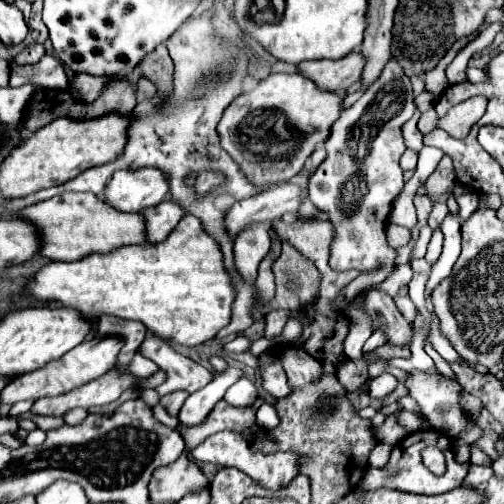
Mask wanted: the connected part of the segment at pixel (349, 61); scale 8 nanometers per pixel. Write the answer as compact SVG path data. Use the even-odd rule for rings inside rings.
M359 50L339 60L311 60L299 64L301 74L315 80L319 88L339 90L339 94L345 94L347 88L361 78L363 68L365 68L365 56Z

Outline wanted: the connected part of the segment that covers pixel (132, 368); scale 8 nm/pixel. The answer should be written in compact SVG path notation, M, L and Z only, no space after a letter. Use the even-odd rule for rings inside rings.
M137 353L133 357L129 366L127 366L127 374L131 372L131 376L135 378L151 378L159 368L155 366L155 362L151 362L149 358L142 357L141 354Z

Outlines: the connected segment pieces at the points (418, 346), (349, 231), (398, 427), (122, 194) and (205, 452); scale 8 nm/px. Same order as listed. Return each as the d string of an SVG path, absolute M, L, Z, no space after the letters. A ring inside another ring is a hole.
M417 309L417 315L413 322L416 333L411 342L411 356L409 358L395 358L389 364L397 366L401 370L429 370L433 368L431 356L425 352L425 332L421 330L424 318Z
M391 58L381 76L363 92L363 96L343 112L343 118L339 118L339 122L335 122L335 126L331 128L331 138L325 142L327 148L327 158L325 162L317 168L317 172L309 178L309 200L323 212L329 214L329 220L335 224L337 236L335 242L331 244L331 258L329 264L335 270L351 270L357 268L363 274L359 278L355 278L351 284L347 284L343 288L343 294L339 294L331 308L339 314L347 312L349 302L365 288L371 288L373 284L383 282L395 266L395 250L387 244L385 240L385 226L387 226L387 218L391 212L391 204L397 198L397 194L401 192L405 180L403 180L403 170L399 168L399 158L405 152L405 140L403 140L403 132L401 126L413 116L415 112L415 102L413 102L413 90L411 90L411 82L409 76L405 76L401 64ZM381 264L381 270L375 270L375 266Z
M393 414L393 416L387 416L381 426L373 428L373 434L375 434L375 438L377 438L379 442L385 442L385 444L389 444L389 446L395 446L395 444L399 444L403 438L407 438L411 432L409 432L403 424L399 424L397 416Z
M141 168L135 172L115 172L103 200L127 212L141 212L161 204L169 196L169 178L157 168Z
M231 432L213 434L211 438L207 438L207 442L193 448L191 454L193 454L195 462L209 462L209 464L219 464L219 466L235 466L235 468L243 470L247 476L251 476L253 482L257 482L259 486L263 486L267 490L273 490L273 492L285 488L295 476L299 476L299 468L301 468L301 454L295 454L295 452L269 452L269 454L253 452L243 442L241 434L231 434Z

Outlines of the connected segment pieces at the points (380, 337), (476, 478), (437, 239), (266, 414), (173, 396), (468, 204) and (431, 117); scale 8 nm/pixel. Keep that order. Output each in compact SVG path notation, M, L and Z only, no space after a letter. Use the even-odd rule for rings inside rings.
M381 330L374 331L366 341L363 350L365 353L370 353L378 347L387 343L387 337Z
M471 464L471 466L469 466L469 474L467 474L465 482L467 482L469 486L481 486L481 484L485 484L491 476L493 476L493 468L491 468L491 466Z
M437 230L437 232L433 232L433 238L431 238L429 248L427 248L427 254L425 254L425 260L431 266L437 262L439 254L441 254L441 244L443 244L443 234L441 234L441 230Z
M265 401L256 413L256 423L266 429L271 429L280 423L280 418L276 409Z
M171 392L171 394L167 394L167 396L161 398L161 406L165 406L165 410L169 414L177 416L179 414L179 408L183 406L183 402L185 402L187 396L189 396L187 392Z
M472 193L459 196L459 198L457 198L457 204L460 208L459 215L464 221L469 218L469 216L471 216L471 214L475 212L475 210L477 210L480 204L480 200L476 193Z
M431 108L431 110L427 110L427 112L423 112L421 114L421 120L419 120L419 130L423 132L423 134L427 134L427 132L431 132L435 126L437 126L437 114L435 114L435 110Z

